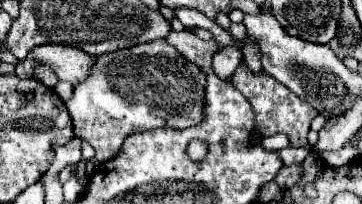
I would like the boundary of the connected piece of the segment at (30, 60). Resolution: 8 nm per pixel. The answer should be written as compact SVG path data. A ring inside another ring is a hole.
M38 45L28 53L28 57L20 63L16 63L16 75L18 77L32 77L36 65L50 67L58 79L64 79L72 85L86 79L90 65L94 63L94 57L84 53L82 49L76 49L72 45Z

